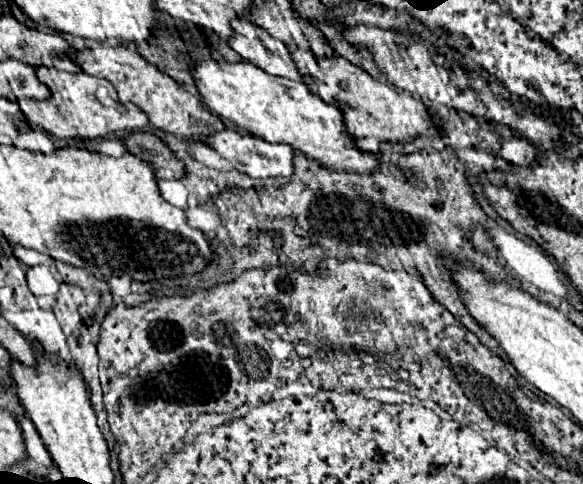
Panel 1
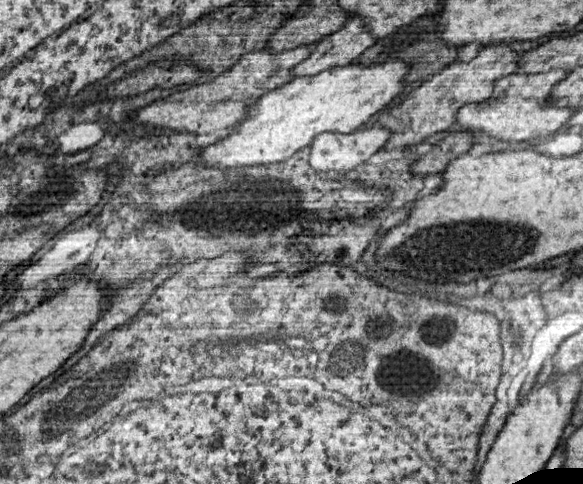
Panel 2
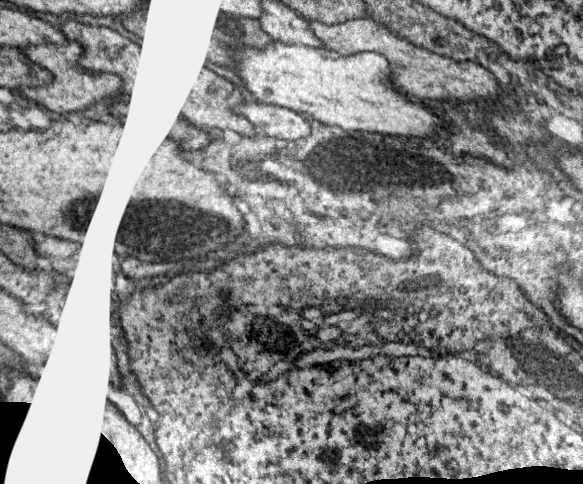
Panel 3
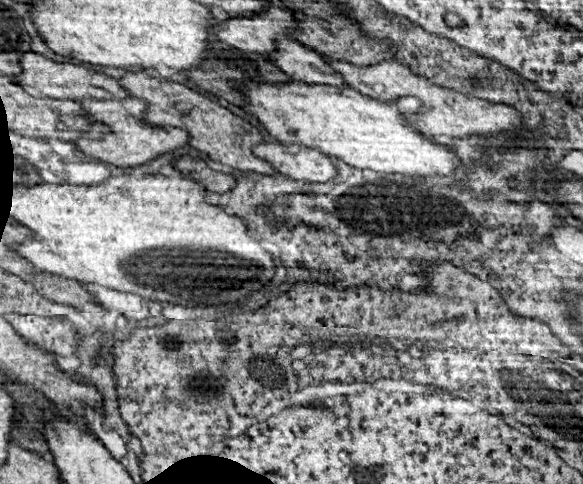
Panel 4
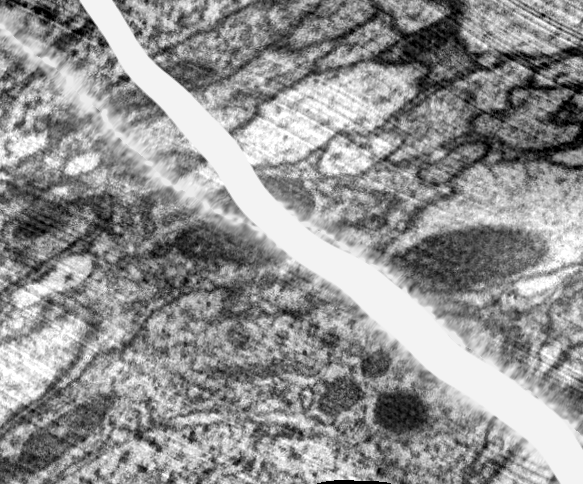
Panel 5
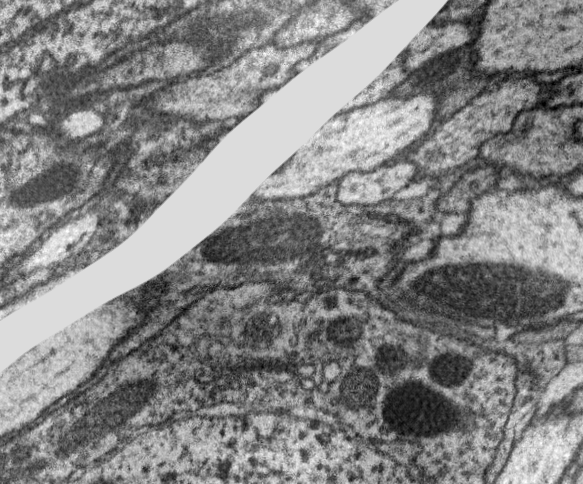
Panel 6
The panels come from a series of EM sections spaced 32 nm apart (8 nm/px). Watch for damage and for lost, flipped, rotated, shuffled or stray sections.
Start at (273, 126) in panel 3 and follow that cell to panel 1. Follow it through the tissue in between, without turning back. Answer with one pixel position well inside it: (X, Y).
(257, 159)

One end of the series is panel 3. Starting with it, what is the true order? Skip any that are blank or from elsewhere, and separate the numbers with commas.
3, 4, 5, 2, 6, 1

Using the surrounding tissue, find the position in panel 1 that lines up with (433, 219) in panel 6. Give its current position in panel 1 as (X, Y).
(194, 188)

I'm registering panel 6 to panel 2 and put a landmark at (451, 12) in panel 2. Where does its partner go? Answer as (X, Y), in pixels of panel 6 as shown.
(474, 46)

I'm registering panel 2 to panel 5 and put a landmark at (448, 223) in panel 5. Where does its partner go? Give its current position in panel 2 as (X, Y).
(434, 216)

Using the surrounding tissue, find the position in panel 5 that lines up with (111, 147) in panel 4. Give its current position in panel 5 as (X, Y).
(543, 134)

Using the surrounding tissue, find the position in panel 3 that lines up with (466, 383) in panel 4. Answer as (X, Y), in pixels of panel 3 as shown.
(469, 346)

